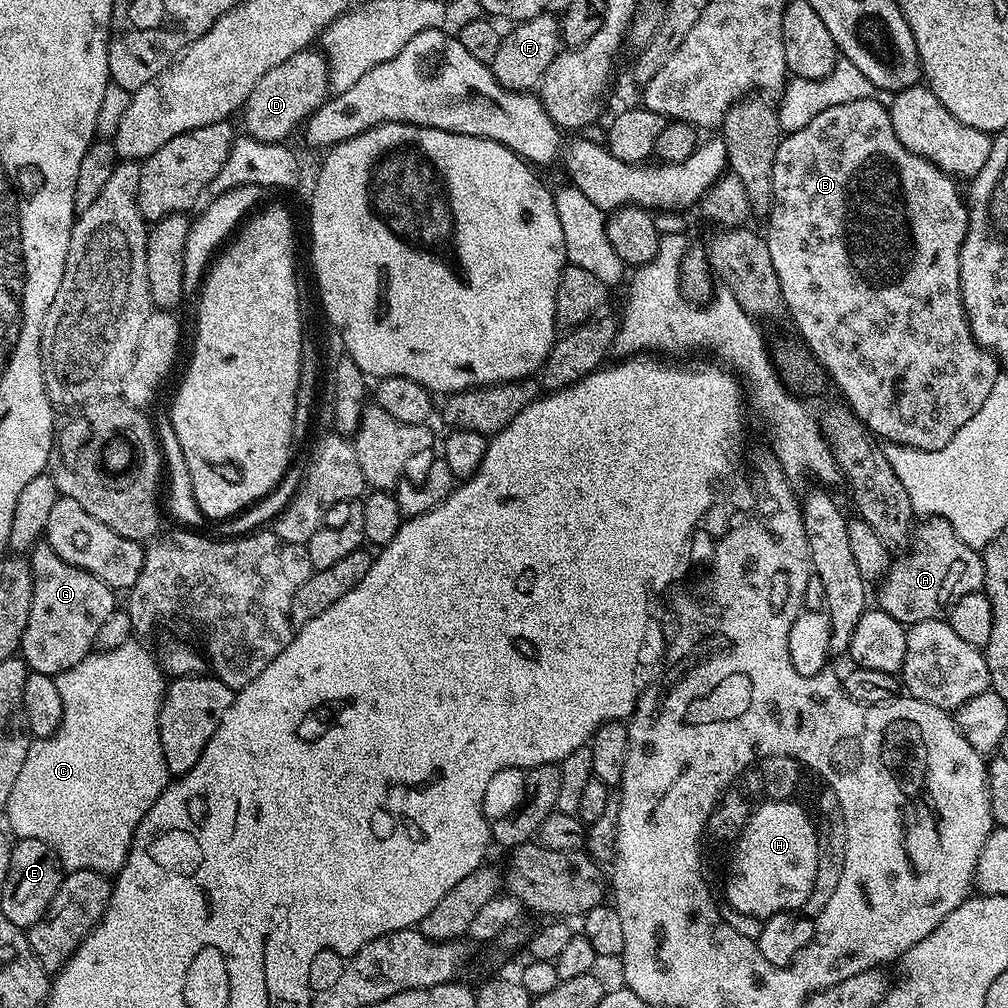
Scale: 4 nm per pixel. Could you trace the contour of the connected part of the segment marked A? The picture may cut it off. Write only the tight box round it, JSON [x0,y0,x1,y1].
[874,518,984,626]

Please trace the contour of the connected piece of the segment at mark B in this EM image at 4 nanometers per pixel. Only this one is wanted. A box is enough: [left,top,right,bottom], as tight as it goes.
[766,100,1002,452]

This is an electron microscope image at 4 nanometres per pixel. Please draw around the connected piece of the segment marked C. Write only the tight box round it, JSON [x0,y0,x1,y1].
[7,638,170,874]

